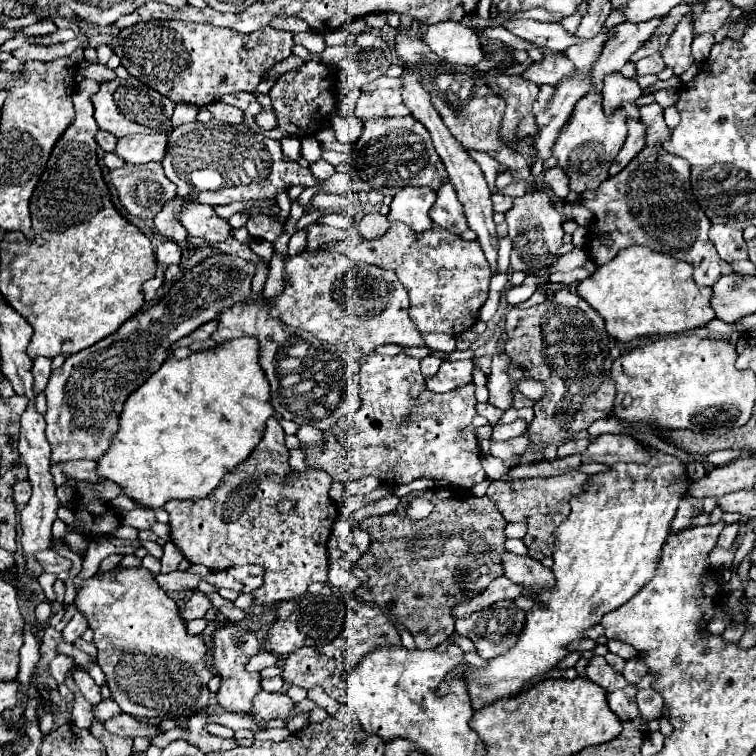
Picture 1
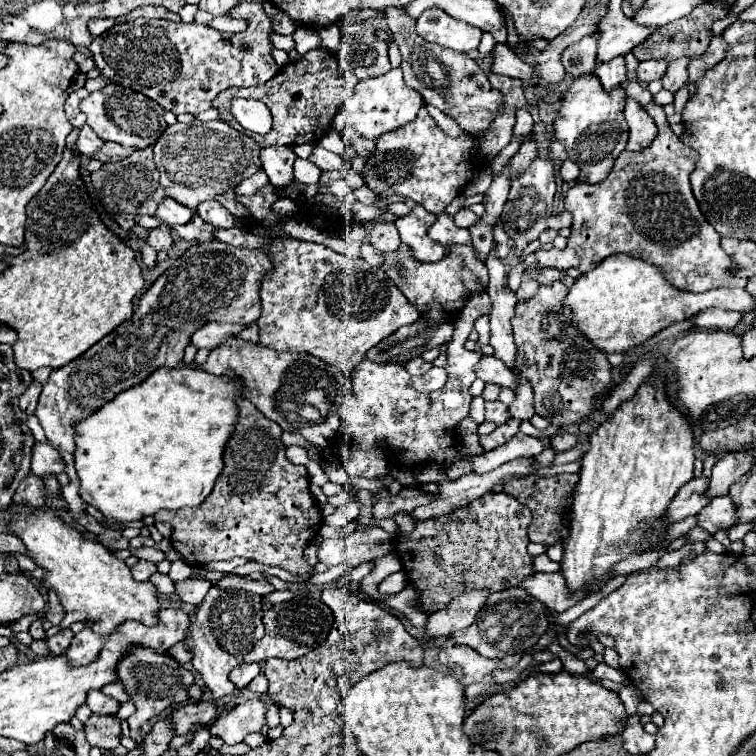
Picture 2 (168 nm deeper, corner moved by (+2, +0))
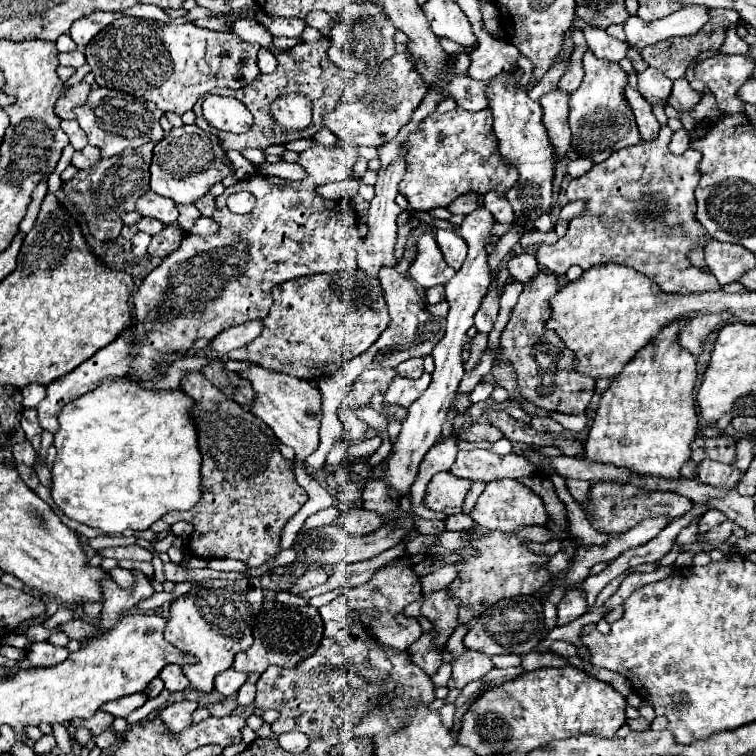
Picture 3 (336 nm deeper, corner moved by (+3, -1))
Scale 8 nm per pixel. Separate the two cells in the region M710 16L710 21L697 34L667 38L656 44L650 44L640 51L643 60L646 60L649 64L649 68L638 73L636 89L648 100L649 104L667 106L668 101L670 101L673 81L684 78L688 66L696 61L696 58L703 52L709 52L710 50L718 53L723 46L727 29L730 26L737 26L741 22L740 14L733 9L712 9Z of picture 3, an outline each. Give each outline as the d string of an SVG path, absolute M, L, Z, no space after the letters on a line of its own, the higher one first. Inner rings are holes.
M712 9L710 11L710 16L710 21L707 22L707 25L699 30L697 34L667 38L656 44L646 46L646 48L643 48L643 50L640 51L643 60L647 61L649 67L661 70L669 80L675 81L684 78L688 66L696 61L696 58L700 54L703 54L703 52L709 52L709 50L718 53L720 48L723 46L723 40L725 40L727 29L730 26L737 26L741 22L740 14L736 13L736 10L733 9Z
M649 67L647 70L638 73L636 89L651 105L667 106L672 88L673 81L666 78L661 70Z

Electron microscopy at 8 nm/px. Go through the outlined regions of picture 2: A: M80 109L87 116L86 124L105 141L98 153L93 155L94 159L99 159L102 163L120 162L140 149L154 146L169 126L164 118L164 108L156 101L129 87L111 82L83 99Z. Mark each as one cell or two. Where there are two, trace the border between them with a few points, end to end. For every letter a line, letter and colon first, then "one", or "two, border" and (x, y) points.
A: two, border (105, 142), (115, 141), (124, 146), (134, 146), (139, 149)

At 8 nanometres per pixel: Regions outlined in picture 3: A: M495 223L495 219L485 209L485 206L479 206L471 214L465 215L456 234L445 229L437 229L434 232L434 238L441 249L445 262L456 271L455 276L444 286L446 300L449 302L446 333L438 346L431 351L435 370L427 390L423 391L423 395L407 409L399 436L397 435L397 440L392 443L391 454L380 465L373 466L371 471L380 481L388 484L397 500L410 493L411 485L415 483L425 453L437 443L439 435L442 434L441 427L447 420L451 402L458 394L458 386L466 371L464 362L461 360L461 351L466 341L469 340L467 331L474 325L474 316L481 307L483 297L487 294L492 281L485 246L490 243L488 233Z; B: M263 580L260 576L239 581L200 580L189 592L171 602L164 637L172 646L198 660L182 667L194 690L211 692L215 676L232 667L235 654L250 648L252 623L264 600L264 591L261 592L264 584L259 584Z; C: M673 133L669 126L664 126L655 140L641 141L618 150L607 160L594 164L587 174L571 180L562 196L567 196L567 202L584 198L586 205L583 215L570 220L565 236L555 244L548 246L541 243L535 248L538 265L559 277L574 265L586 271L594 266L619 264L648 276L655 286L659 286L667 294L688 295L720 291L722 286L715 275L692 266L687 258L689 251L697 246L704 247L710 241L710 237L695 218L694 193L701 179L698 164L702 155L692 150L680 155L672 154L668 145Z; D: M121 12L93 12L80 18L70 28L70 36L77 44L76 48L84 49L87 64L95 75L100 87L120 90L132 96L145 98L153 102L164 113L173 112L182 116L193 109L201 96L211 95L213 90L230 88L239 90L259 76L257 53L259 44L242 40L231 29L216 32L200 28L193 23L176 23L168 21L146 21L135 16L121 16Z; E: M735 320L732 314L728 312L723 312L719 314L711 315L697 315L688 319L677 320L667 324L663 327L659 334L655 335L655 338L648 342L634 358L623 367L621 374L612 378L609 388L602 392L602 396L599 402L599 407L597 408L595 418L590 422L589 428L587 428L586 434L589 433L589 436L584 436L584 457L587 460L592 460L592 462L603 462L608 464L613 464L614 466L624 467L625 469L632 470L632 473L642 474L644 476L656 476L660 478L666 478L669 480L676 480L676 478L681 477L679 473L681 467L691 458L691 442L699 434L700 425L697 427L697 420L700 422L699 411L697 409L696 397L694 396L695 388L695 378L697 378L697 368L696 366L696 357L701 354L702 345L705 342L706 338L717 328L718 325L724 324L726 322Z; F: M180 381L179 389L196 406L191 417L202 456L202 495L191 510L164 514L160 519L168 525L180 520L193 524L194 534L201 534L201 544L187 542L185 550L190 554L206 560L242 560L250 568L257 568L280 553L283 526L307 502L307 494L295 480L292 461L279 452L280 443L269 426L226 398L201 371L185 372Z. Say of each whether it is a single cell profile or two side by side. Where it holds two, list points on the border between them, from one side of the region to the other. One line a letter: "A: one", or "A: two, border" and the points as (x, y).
A: two, border (459, 232), (466, 243), (467, 253), (460, 268), (456, 271)
B: one
C: one
D: two, border (119, 17), (105, 25), (84, 48)
E: two, border (689, 320), (678, 333), (678, 343), (695, 357)
F: one

